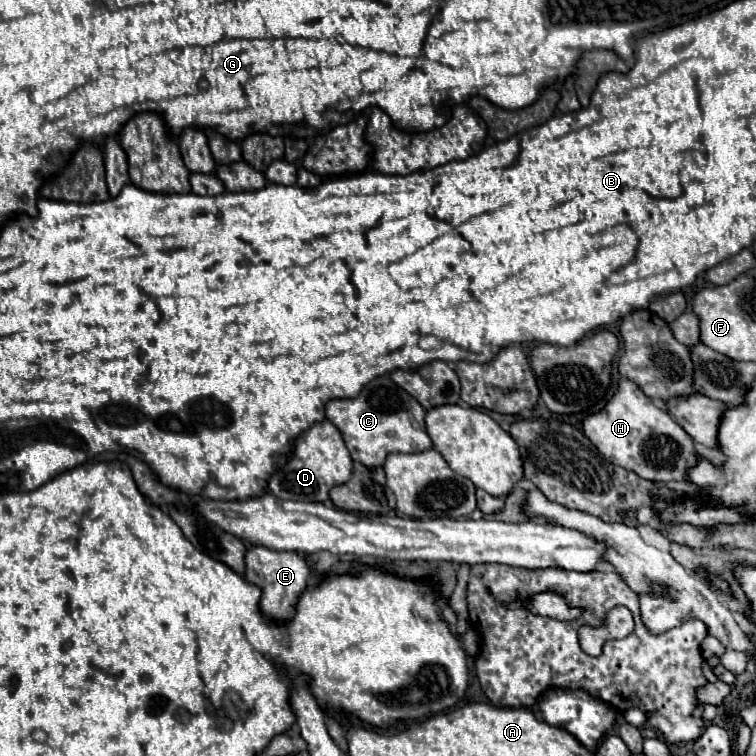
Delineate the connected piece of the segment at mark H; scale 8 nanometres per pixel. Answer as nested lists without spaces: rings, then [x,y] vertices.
[[[628,378],[620,380],[616,396],[602,412],[584,418],[582,428],[606,460],[632,470],[650,482],[686,482],[688,470],[698,464],[694,440],[690,440],[686,430],[674,422],[668,412],[656,408],[652,400]]]

